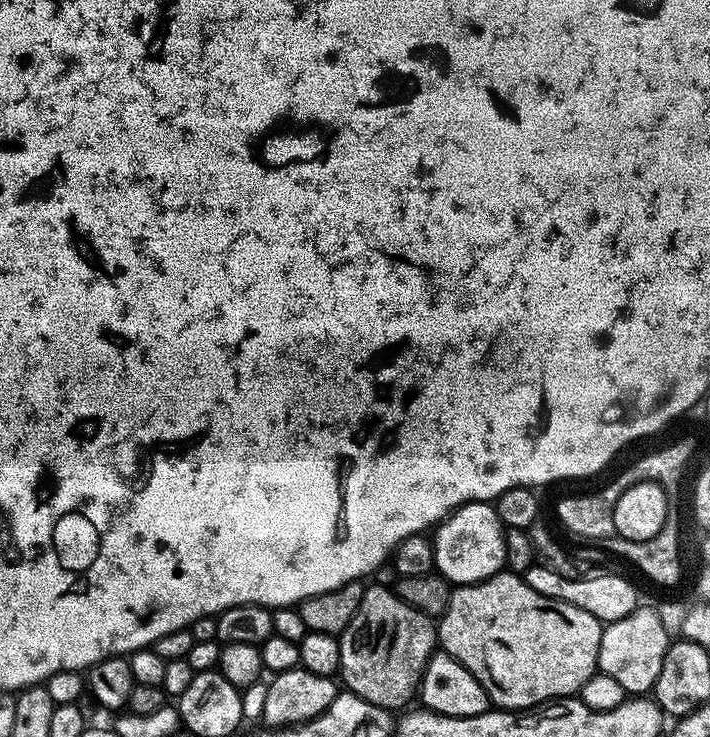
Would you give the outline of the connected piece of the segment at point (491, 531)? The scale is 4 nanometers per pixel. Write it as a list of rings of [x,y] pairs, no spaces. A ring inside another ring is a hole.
[[[488,502],[461,504],[435,529],[435,571],[449,585],[477,584],[496,575],[505,567],[506,542],[504,524],[498,518],[495,507]],[[437,531],[437,532],[436,532]]]

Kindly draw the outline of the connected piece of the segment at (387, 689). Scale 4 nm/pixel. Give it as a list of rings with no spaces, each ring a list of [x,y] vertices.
[[[377,584],[365,587],[362,602],[358,602],[358,614],[350,618],[350,626],[341,632],[340,642],[340,670],[339,679],[344,679],[343,687],[353,696],[370,702],[376,708],[393,710],[403,709],[408,699],[417,695],[420,678],[424,675],[424,667],[428,664],[432,653],[438,648],[438,632],[433,621],[422,615],[418,610],[406,606],[396,597],[392,588],[383,588]]]

